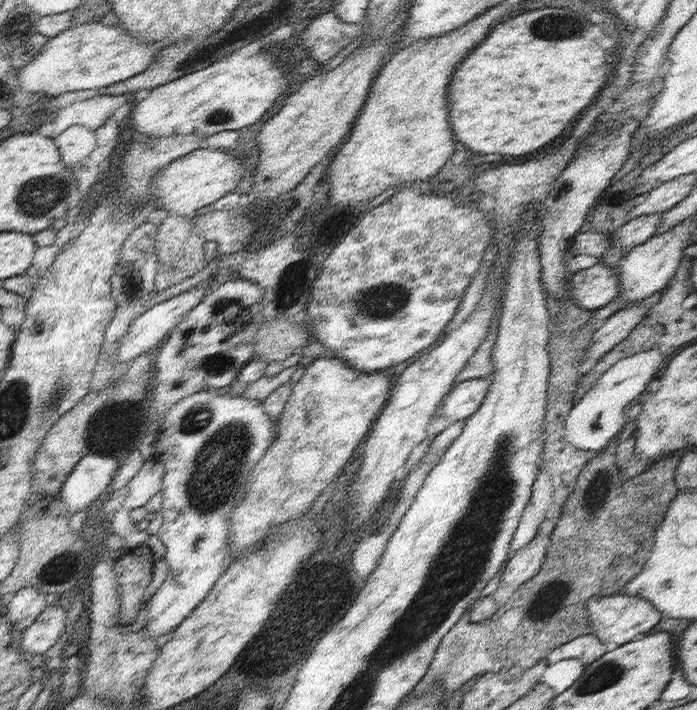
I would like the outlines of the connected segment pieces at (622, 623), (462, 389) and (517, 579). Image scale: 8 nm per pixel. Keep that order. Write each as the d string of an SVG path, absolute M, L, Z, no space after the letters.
M620 592L607 597L591 597L587 602L587 611L591 622L590 632L596 634L608 646L608 651L634 640L638 634L643 635L644 632L648 632L650 628L654 628L660 622L663 616L649 600Z
M480 377L464 380L458 385L453 385L451 391L443 397L441 415L448 418L450 422L465 420L472 416L482 401L486 398L490 377Z
M557 520L540 523L536 536L506 561L499 588L517 588L534 578L544 562Z

